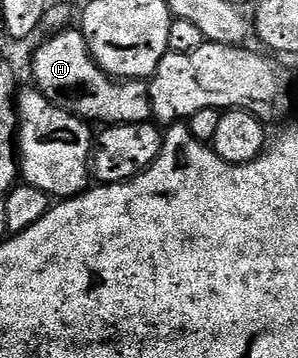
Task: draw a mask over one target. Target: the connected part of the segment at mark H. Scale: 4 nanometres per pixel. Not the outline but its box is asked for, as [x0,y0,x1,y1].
[31,29,151,126]

